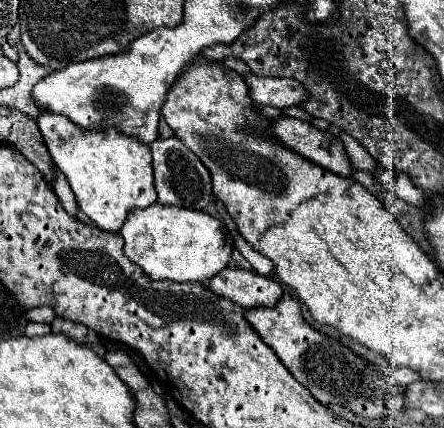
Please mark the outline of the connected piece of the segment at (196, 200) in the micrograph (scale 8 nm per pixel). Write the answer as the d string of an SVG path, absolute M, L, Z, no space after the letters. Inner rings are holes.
M177 137L155 139L149 147L153 153L155 187L159 197L157 201L161 205L191 205L193 209L203 211L213 201L213 191L211 191L211 175L207 167L199 161L199 157Z

